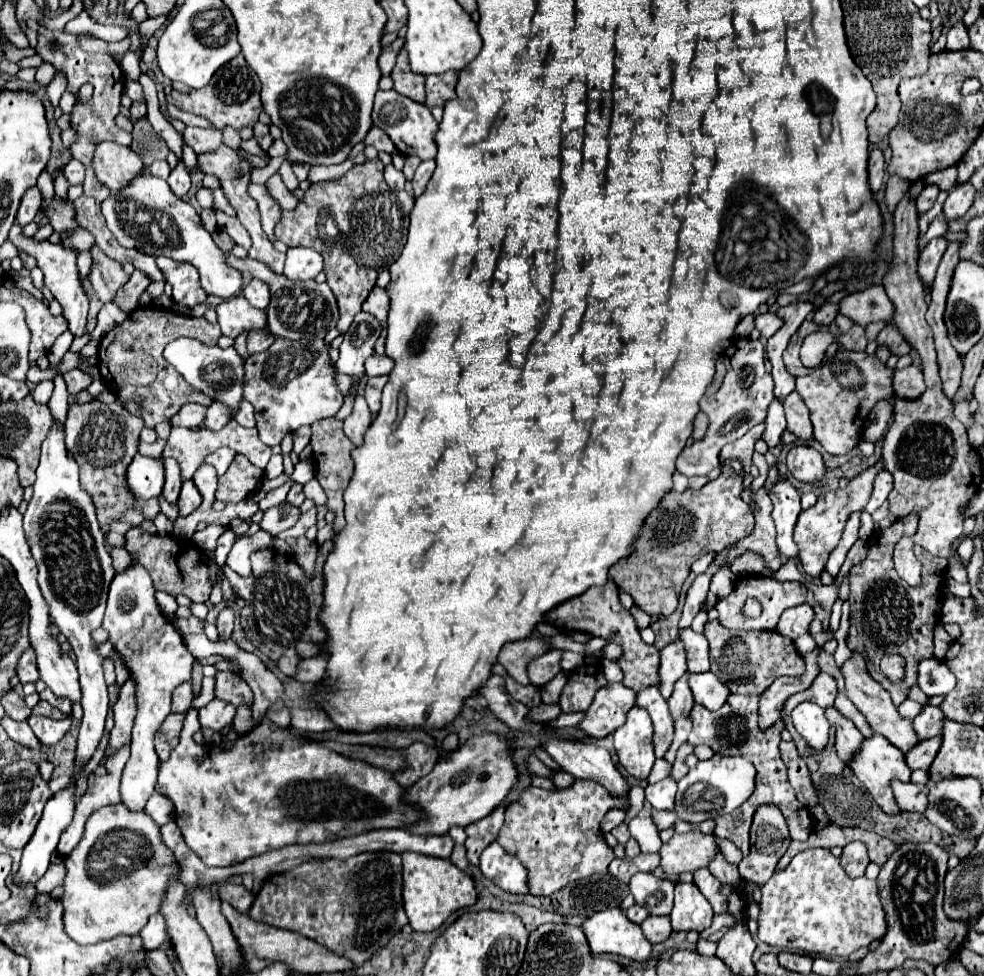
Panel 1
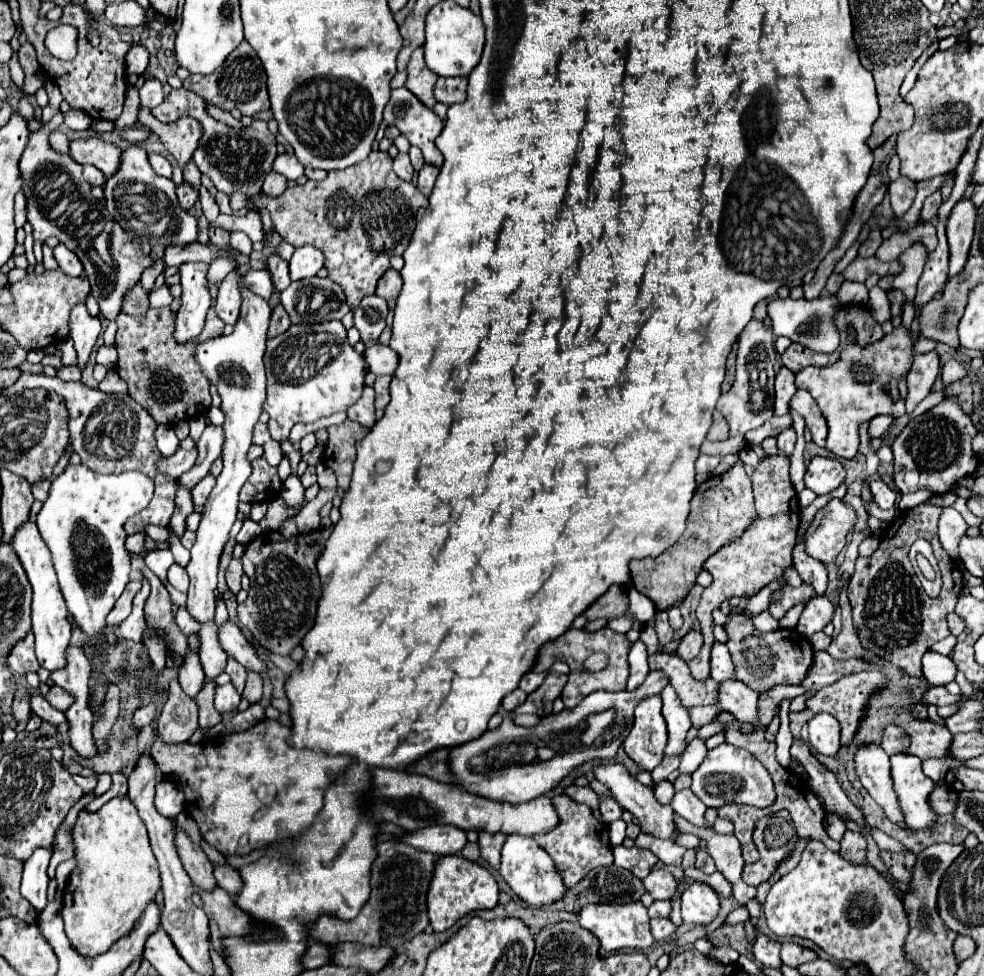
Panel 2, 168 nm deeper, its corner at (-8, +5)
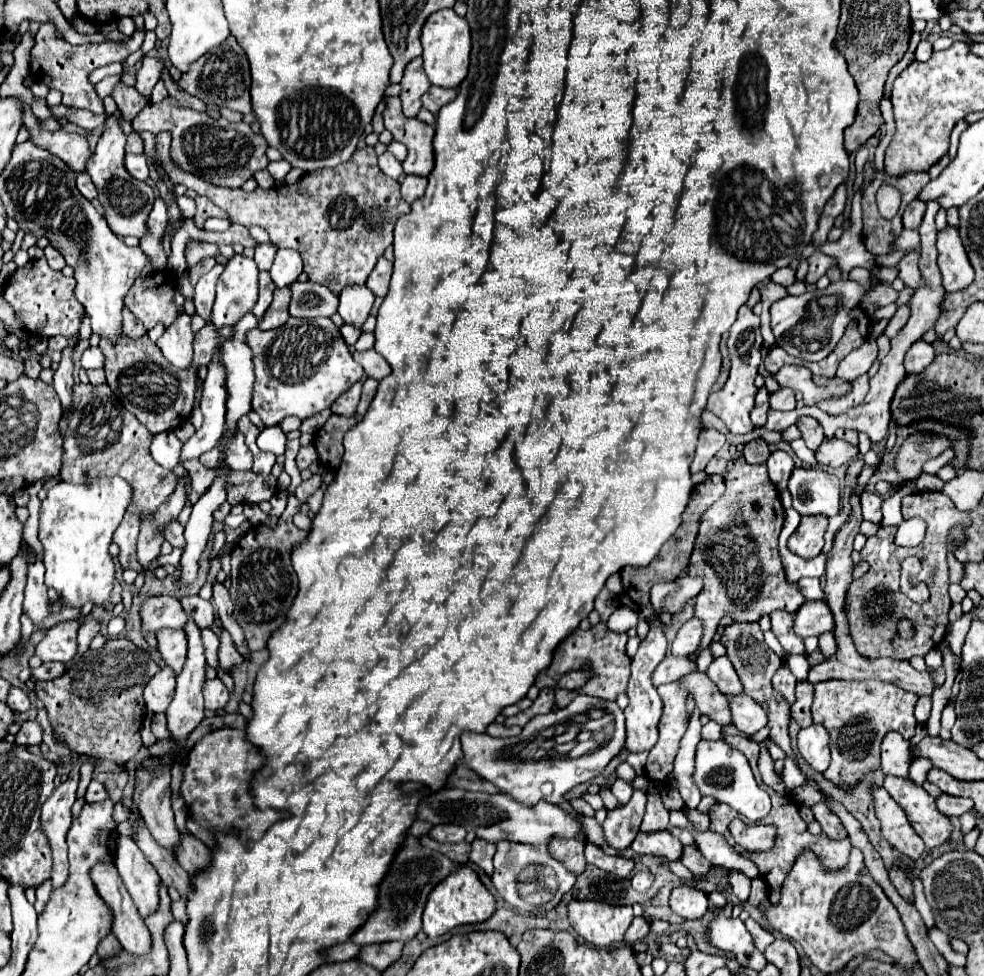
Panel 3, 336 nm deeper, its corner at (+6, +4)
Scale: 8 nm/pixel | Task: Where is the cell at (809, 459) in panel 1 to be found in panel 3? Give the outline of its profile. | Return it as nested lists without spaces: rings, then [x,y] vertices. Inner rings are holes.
[[[795,468],[789,478],[789,492],[799,514],[835,516],[839,512],[841,482],[825,470]]]

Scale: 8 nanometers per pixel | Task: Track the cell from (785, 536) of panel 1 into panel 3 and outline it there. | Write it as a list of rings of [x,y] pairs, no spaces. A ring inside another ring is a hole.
[[[801,578],[799,580],[799,590],[807,600],[823,600],[825,594],[819,586],[819,578]]]

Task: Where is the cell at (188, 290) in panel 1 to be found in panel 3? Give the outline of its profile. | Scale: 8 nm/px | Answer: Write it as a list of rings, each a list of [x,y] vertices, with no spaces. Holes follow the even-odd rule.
[[[181,312],[175,322],[163,332],[163,336],[157,340],[157,346],[161,348],[163,356],[175,364],[177,368],[189,366],[193,358],[193,332],[191,332],[191,316]]]

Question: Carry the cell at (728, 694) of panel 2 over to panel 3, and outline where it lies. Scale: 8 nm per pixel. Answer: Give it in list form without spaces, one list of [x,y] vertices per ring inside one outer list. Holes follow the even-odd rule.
[[[735,694],[733,698],[727,696],[727,702],[729,702],[733,726],[741,734],[747,734],[747,736],[755,734],[767,724],[765,710],[757,702],[753,702],[753,698],[749,698],[747,694]]]

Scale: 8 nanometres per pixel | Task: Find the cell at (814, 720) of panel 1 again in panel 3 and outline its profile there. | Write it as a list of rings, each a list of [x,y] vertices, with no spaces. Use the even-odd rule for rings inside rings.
[[[813,724],[799,730],[797,738],[799,754],[819,772],[825,772],[829,766],[829,732],[823,724]]]

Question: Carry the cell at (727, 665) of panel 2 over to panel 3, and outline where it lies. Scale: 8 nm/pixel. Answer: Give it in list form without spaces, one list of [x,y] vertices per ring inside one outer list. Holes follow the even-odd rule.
[[[725,656],[713,658],[713,662],[707,668],[707,676],[715,682],[715,686],[723,694],[739,694],[739,692],[743,692],[741,682],[739,682],[729,658],[725,658]]]

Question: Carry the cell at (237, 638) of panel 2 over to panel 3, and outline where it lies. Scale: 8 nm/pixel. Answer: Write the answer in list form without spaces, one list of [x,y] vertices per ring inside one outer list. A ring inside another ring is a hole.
[[[199,595],[183,596],[181,598],[183,610],[197,622],[199,628],[211,628],[215,622],[215,614],[213,614],[213,606],[211,602],[203,600]]]

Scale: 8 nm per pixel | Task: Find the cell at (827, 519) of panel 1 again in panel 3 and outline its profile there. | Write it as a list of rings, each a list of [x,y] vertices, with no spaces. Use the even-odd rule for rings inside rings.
[[[823,514],[815,516],[801,516],[801,522],[797,530],[789,536],[789,550],[805,560],[811,560],[821,554],[825,544],[825,532],[827,532],[829,518]]]

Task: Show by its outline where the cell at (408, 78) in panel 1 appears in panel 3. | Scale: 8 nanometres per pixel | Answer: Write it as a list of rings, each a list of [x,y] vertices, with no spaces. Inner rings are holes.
[[[413,58],[405,68],[405,74],[401,80],[401,94],[399,94],[405,116],[417,116],[421,108],[421,96],[429,90],[429,86],[431,82],[423,72],[421,58]]]

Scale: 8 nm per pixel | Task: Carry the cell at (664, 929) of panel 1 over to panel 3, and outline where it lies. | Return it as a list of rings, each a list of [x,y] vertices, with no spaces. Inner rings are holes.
[[[637,916],[633,918],[633,924],[629,926],[627,930],[627,942],[637,942],[641,938],[645,938],[649,934],[649,922],[643,918],[643,916]]]

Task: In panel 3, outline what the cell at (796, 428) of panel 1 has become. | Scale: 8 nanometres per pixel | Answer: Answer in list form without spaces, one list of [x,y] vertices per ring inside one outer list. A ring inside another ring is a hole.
[[[801,416],[797,420],[797,428],[801,430],[801,438],[805,440],[807,448],[809,450],[817,450],[819,444],[823,442],[823,428],[821,428],[821,424],[815,418],[811,418],[811,416]]]

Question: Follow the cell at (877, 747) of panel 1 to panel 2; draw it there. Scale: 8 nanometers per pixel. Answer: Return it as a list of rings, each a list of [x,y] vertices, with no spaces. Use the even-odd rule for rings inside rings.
[[[893,755],[891,757],[891,777],[895,791],[899,795],[905,821],[911,829],[929,829],[935,825],[937,815],[927,805],[931,789],[935,783],[923,775],[921,759],[915,755]]]

